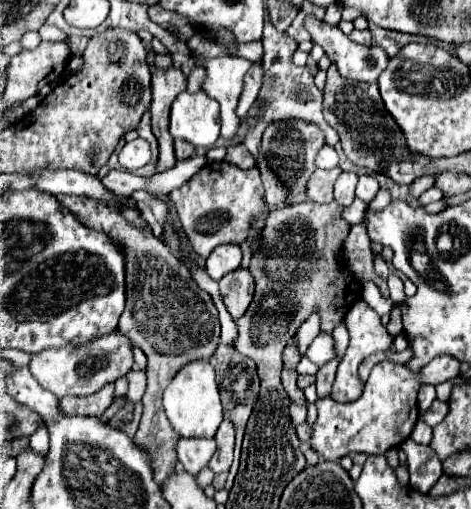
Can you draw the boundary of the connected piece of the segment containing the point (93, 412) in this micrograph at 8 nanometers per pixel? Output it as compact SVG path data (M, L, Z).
M110 383L110 385L106 385L104 389L100 389L98 393L90 395L90 397L66 397L66 399L60 399L60 407L68 415L96 417L96 415L102 415L110 407L112 399L114 399L114 385Z

